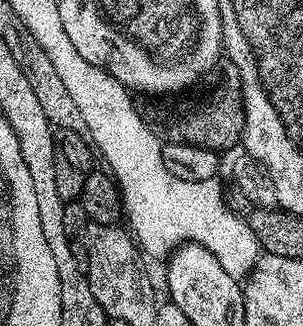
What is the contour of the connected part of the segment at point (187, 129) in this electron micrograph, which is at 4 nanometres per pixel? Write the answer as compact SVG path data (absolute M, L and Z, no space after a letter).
M224 67L223 85L212 90L200 100L191 100L184 108L171 112L167 116L167 137L173 143L192 144L195 147L209 148L215 153L223 154L226 148L240 143L243 138L243 91L241 78L237 70Z

